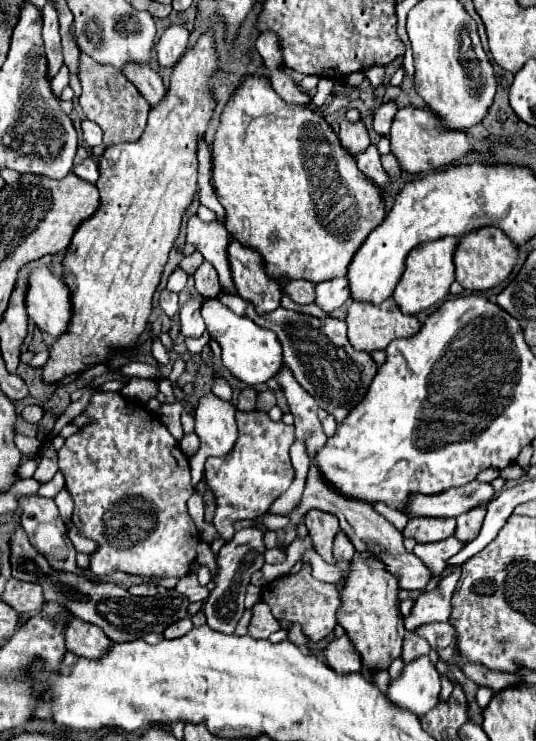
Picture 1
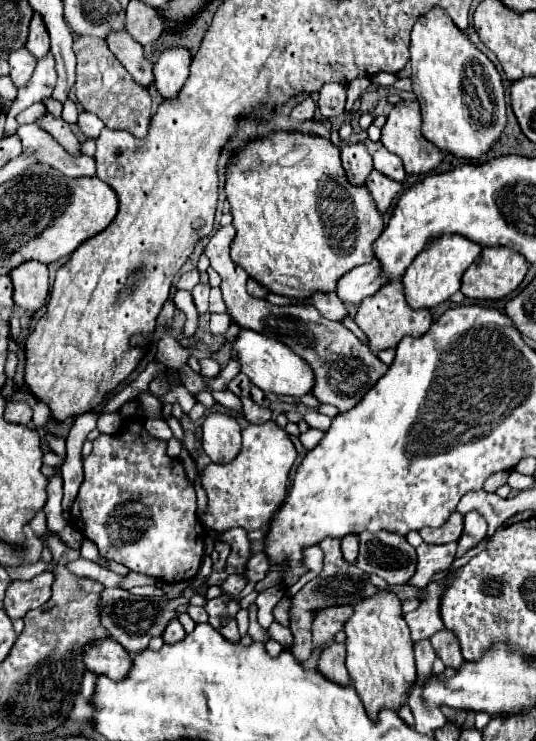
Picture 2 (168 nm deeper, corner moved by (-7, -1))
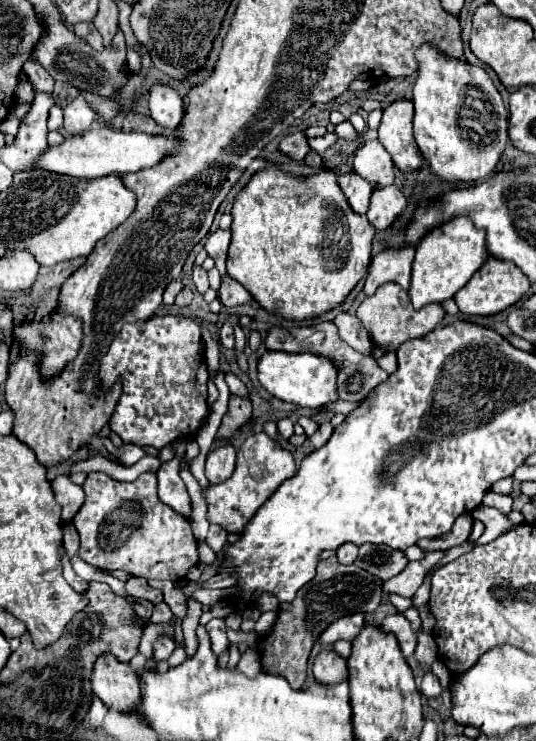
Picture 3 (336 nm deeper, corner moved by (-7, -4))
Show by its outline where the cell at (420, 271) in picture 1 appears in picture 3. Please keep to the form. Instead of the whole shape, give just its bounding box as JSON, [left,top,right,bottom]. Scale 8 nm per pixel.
[409,218,489,310]

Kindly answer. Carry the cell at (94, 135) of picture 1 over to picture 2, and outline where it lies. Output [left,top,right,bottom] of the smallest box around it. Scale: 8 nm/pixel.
[77,111,105,139]

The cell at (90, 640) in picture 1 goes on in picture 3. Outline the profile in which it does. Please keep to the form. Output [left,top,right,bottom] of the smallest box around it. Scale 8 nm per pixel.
[91,654,141,712]

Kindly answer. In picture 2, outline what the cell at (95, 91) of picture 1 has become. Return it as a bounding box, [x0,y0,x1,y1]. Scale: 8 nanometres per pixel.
[73,35,151,137]

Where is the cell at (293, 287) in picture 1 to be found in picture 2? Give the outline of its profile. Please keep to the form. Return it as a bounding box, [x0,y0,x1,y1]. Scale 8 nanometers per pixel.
[311,293,349,321]

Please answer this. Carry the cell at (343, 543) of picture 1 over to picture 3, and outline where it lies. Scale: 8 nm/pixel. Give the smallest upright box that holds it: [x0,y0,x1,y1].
[337,544,357,564]

